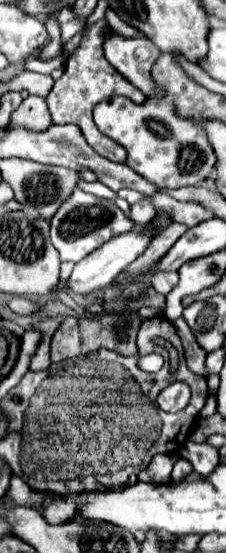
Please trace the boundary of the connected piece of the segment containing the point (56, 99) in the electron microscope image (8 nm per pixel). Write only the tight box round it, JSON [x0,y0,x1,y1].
[46,21,146,163]

